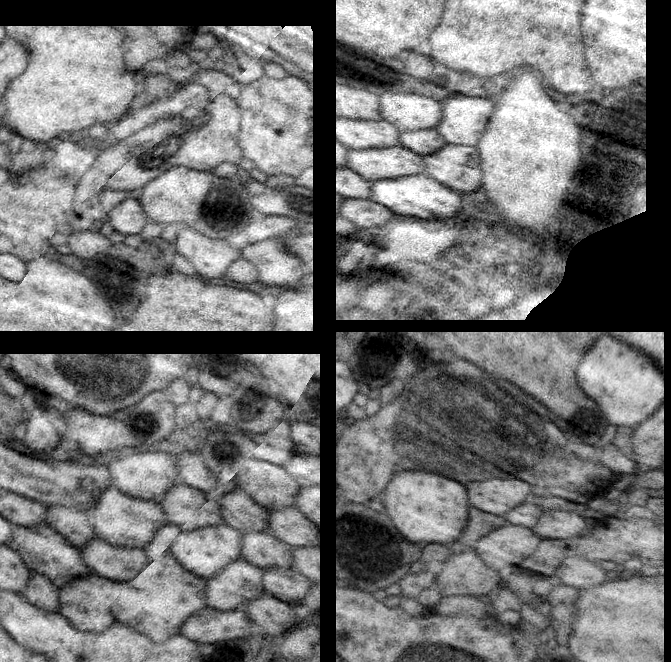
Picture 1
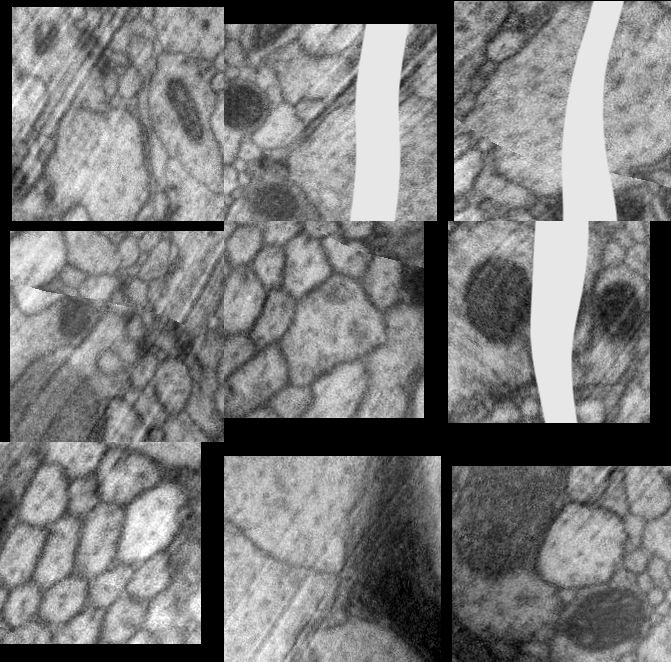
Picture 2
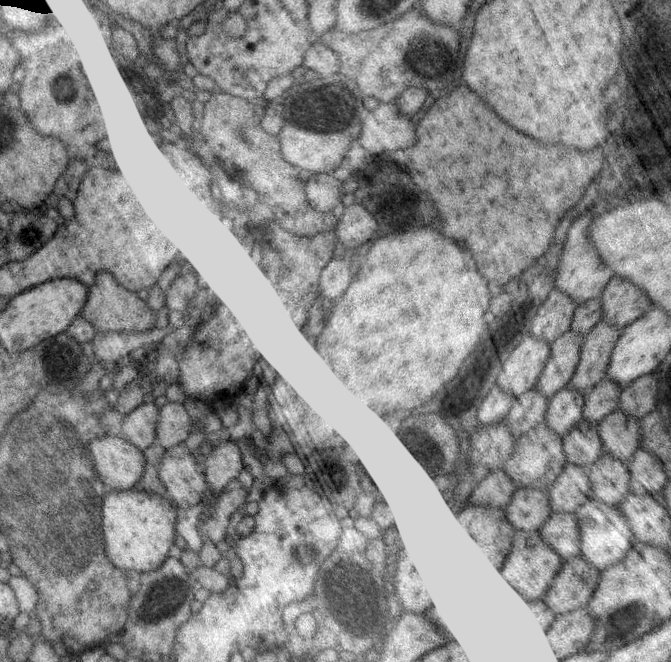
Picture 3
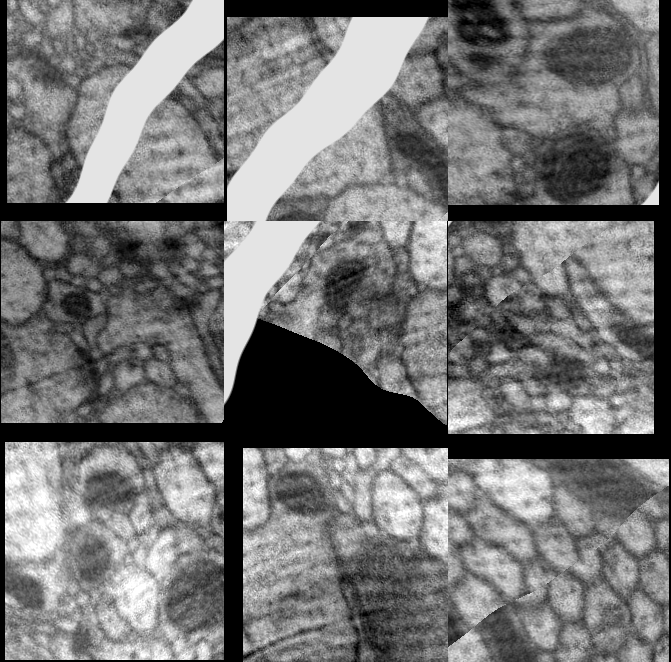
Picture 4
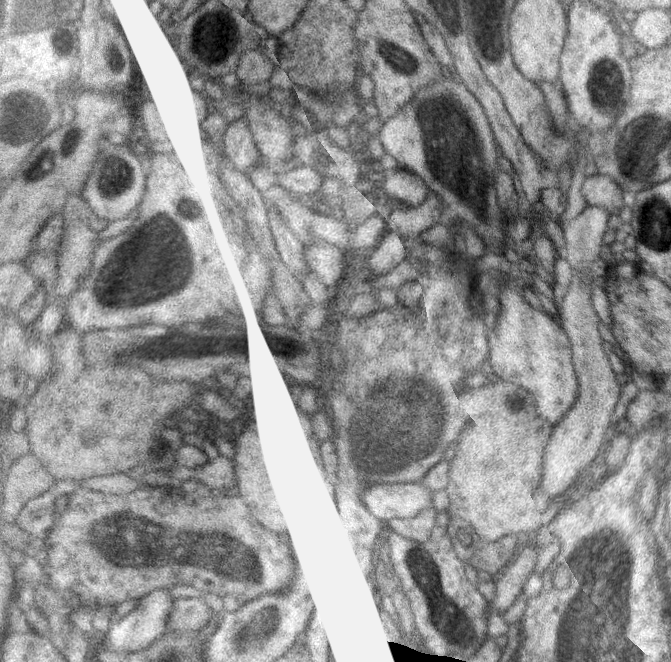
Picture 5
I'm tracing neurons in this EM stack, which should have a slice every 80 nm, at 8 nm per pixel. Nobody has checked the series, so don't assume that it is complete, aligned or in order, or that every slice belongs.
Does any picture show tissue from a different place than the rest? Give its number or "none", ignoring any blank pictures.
5

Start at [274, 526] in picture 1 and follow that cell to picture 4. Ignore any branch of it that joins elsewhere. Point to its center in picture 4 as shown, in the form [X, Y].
[620, 568]

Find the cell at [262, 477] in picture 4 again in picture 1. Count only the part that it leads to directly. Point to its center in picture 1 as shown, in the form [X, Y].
[626, 391]

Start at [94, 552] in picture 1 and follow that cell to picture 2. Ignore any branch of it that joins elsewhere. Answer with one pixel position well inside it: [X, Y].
[279, 309]

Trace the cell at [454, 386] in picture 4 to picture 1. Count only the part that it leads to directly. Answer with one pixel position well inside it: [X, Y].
[650, 439]

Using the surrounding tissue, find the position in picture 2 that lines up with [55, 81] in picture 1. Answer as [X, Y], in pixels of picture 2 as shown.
[99, 180]

